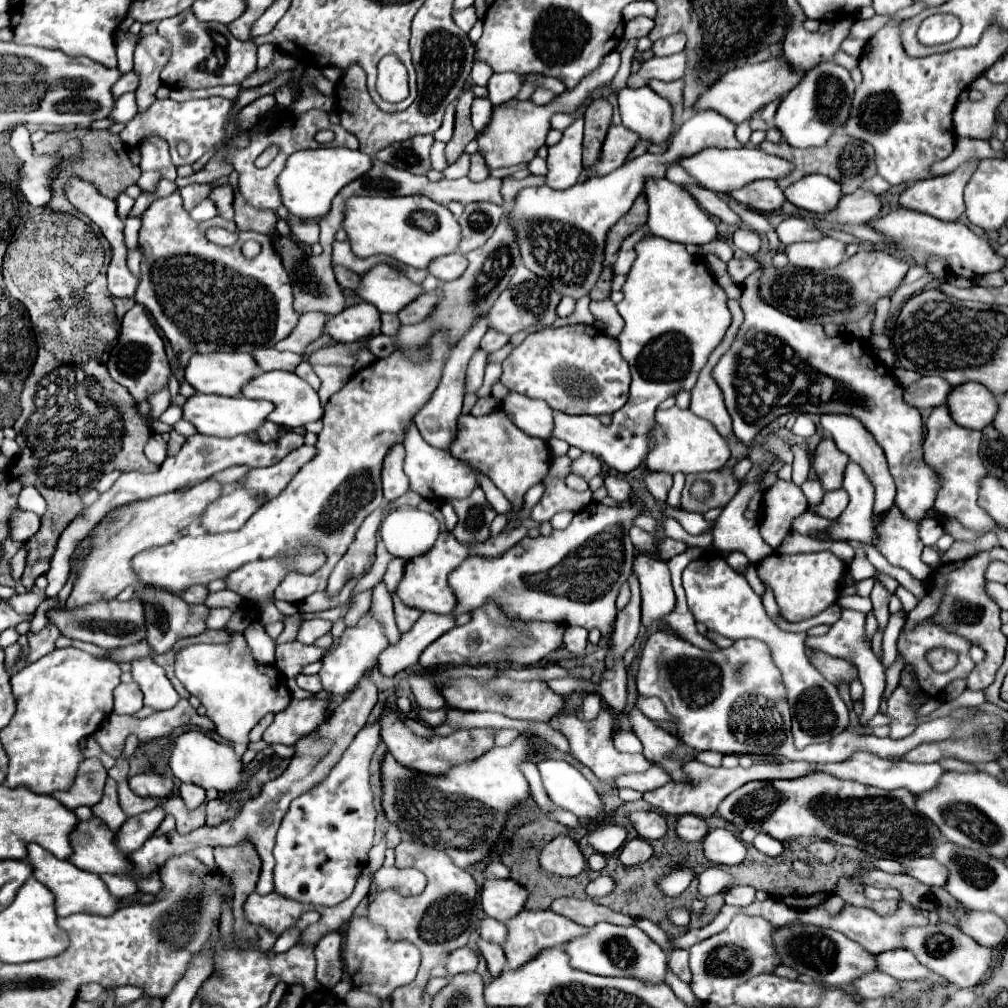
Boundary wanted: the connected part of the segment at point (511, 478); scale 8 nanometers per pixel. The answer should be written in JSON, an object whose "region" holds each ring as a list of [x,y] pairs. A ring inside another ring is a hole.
{"region":[[[502,410],[480,418],[472,414],[462,414],[458,418],[456,438],[452,440],[448,452],[454,458],[468,460],[472,466],[476,466],[476,470],[486,474],[496,484],[496,488],[508,498],[514,510],[520,510],[526,490],[542,482],[550,470],[548,442],[542,438],[532,438],[518,430]]]}

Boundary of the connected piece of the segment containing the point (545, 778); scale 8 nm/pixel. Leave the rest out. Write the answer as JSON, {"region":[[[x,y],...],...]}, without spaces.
{"region":[[[542,760],[538,762],[542,784],[548,798],[564,810],[574,812],[580,820],[602,818],[602,802],[594,786],[564,760]]]}

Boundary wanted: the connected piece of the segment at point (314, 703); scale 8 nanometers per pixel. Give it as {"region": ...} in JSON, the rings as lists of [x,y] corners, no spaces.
{"region":[[[318,698],[292,700],[286,710],[274,716],[274,722],[266,728],[262,740],[270,746],[296,744],[298,738],[308,736],[326,720],[324,712],[328,710],[328,704],[330,704],[328,700],[318,700]]]}

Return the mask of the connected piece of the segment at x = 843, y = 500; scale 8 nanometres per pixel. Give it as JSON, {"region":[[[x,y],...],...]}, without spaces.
{"region":[[[840,488],[836,491],[826,492],[824,495],[824,502],[820,502],[818,506],[816,506],[816,510],[814,508],[810,508],[814,514],[818,514],[818,516],[824,516],[824,518],[836,518],[838,514],[842,514],[845,510],[849,502],[849,497],[847,492]]]}

